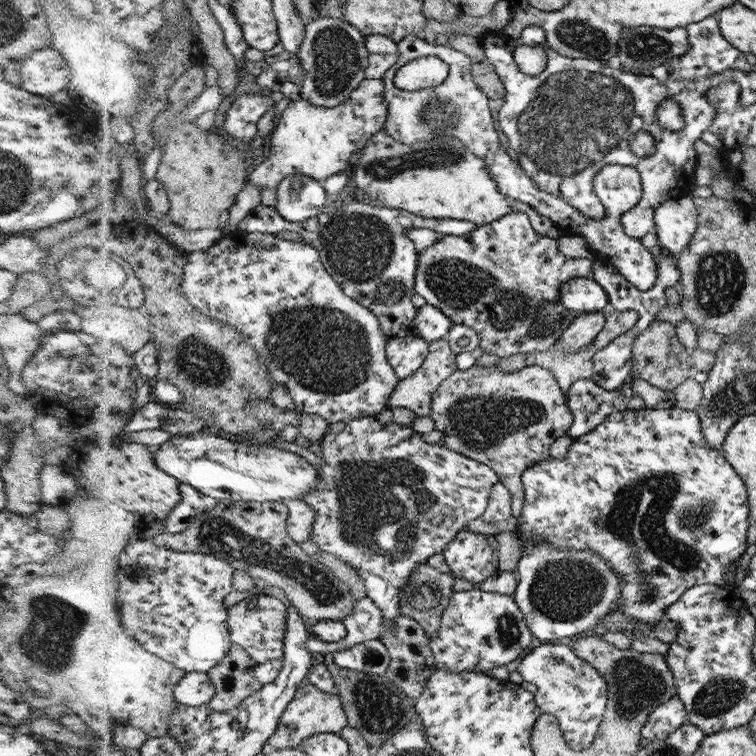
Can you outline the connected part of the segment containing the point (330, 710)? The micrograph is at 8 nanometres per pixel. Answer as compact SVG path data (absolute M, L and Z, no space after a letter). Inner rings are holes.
M306 684L283 714L282 725L269 742L270 749L302 748L304 741L323 733L342 733L350 724L340 696L324 692L319 685Z

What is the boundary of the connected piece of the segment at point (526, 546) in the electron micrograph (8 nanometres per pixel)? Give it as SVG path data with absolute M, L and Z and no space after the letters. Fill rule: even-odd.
M521 541L523 555L516 567L516 602L536 639L548 643L585 634L612 614L622 597L623 581L593 550L557 549L544 543Z

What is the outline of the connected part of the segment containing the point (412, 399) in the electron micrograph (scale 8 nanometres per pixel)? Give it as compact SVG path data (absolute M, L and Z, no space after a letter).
M446 338L428 343L428 356L423 366L407 379L399 380L391 396L390 408L411 410L416 416L429 416L432 395L440 383L458 370L456 354Z

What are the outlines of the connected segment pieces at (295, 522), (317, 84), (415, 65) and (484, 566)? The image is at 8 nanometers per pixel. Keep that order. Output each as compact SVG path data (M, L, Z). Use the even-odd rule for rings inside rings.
M288 499L284 500L284 502L291 508L291 517L289 518L291 537L300 544L312 540L311 536L319 515L317 508L304 499Z
M323 16L310 21L307 37L298 55L274 63L258 76L260 88L282 92L291 100L306 100L309 104L337 108L346 104L351 92L365 79L368 68L366 37L348 20Z
M426 56L400 67L395 84L404 92L413 92L439 85L449 72L448 64L437 56Z
M460 531L441 553L454 578L478 584L499 573L494 535Z

